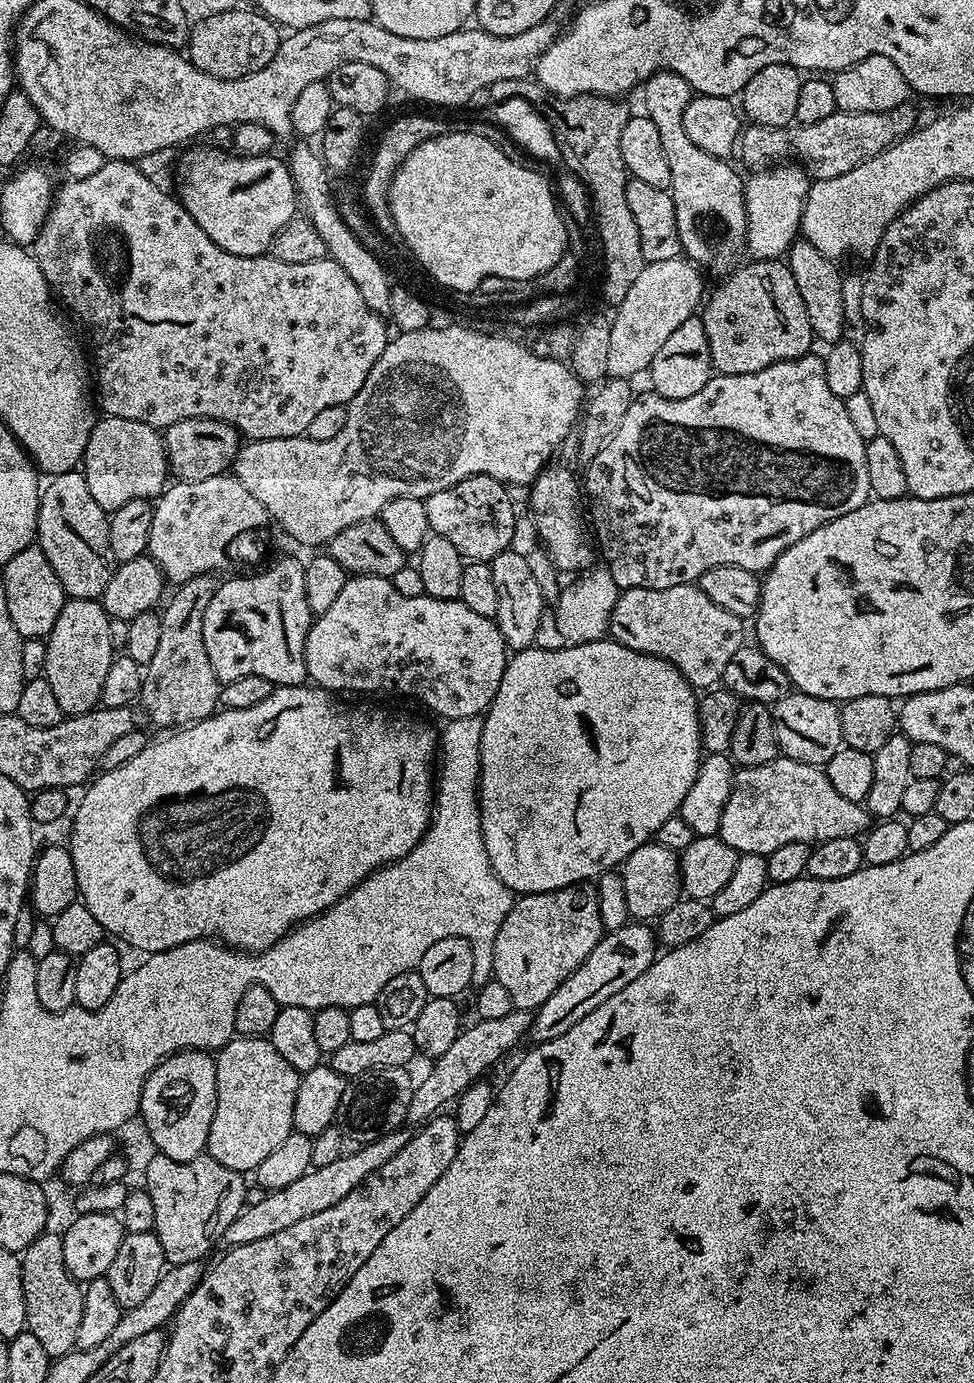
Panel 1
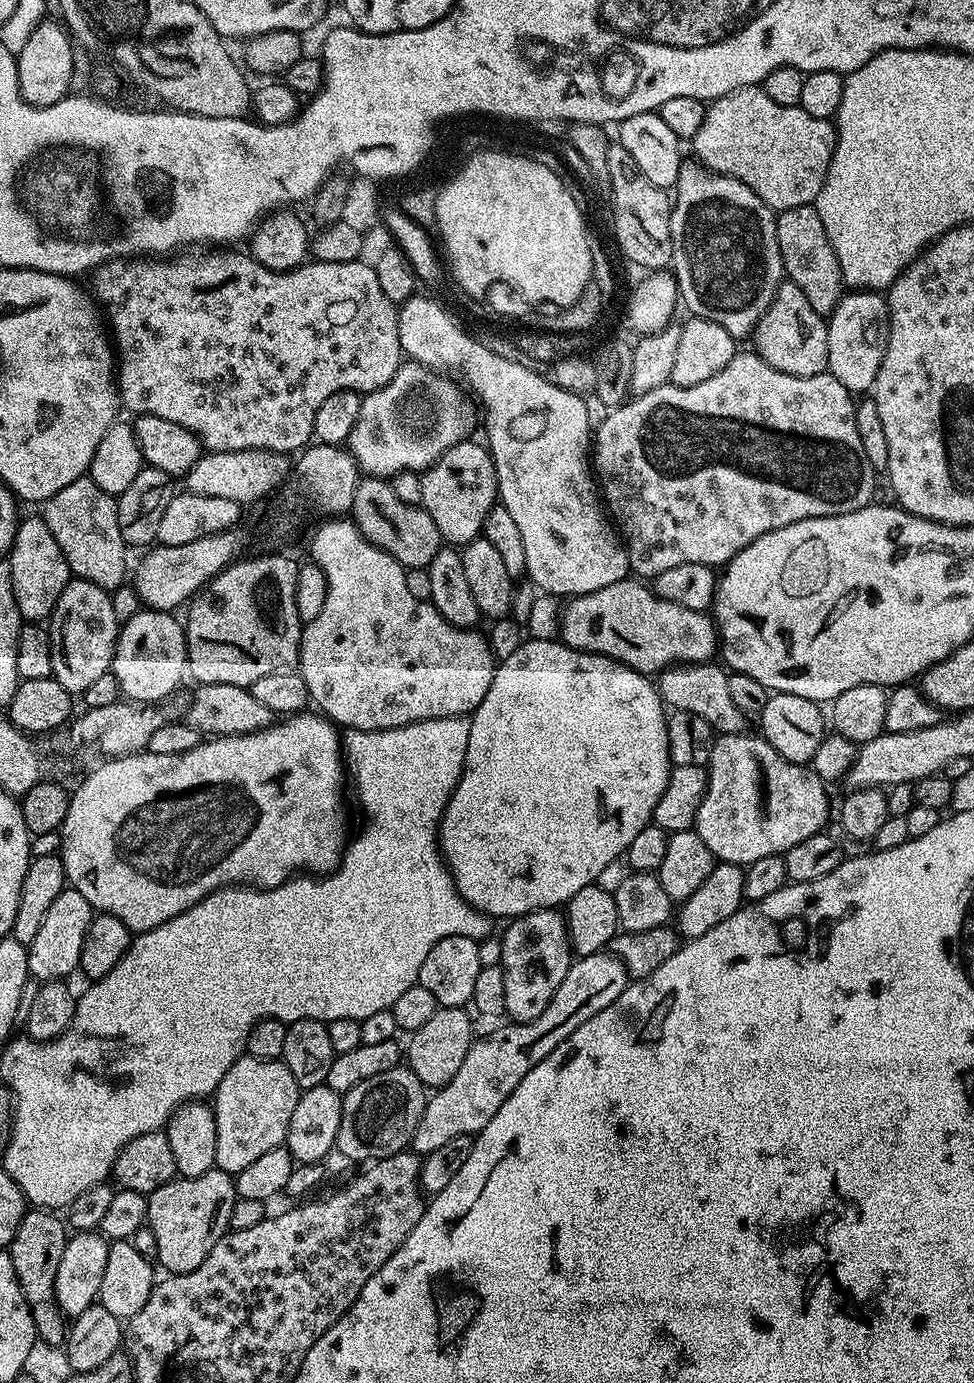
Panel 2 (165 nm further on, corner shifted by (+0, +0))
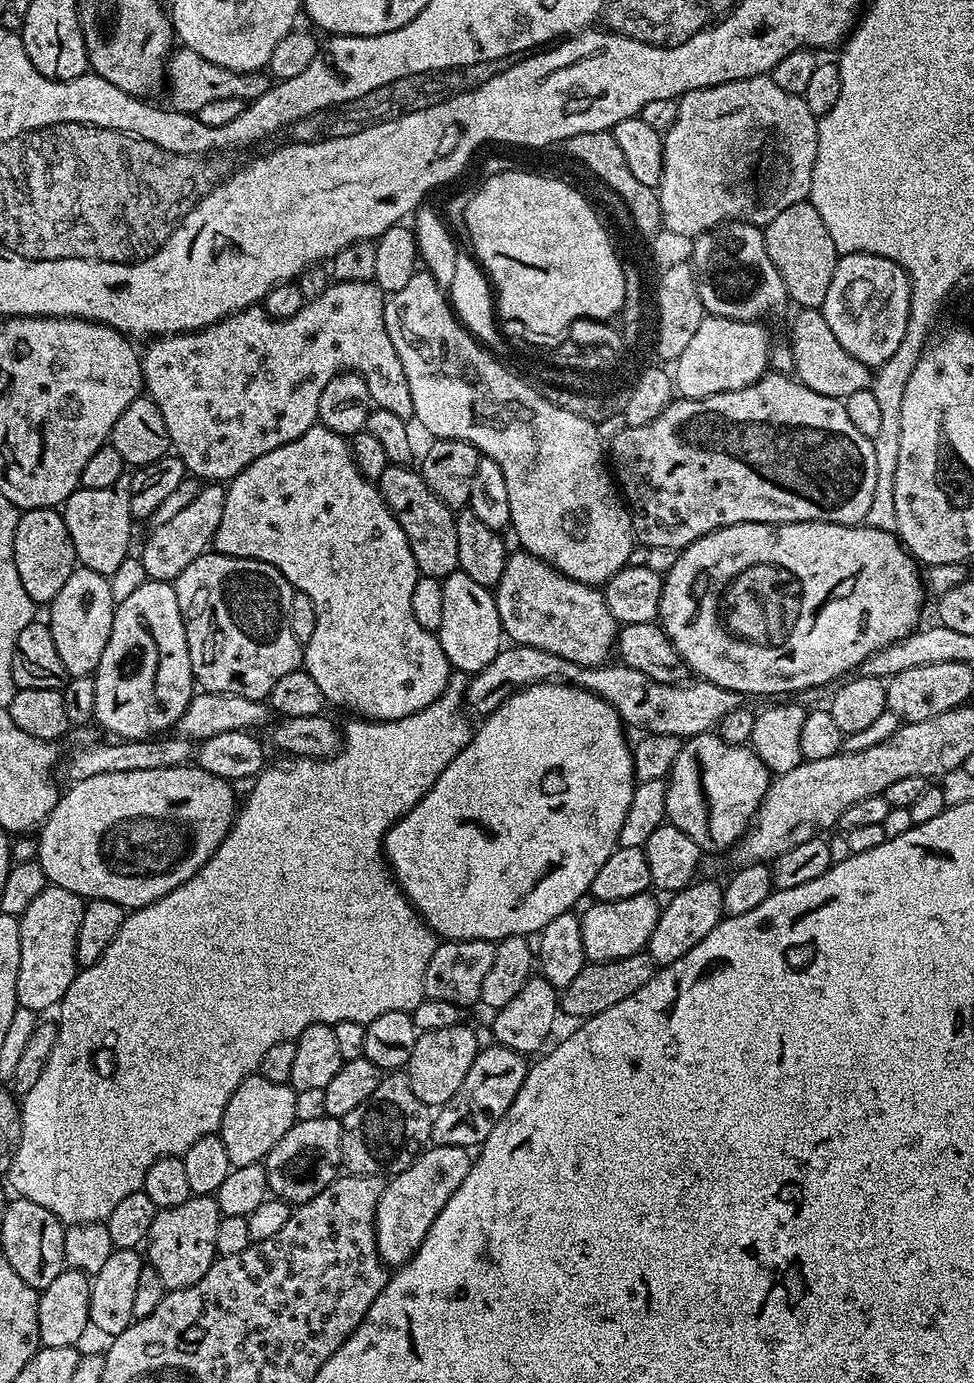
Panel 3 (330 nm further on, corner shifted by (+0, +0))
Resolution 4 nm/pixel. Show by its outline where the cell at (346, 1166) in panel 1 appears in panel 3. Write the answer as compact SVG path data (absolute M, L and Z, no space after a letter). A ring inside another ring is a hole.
M492 1042L489 1048L481 1047L474 1058L474 1066L470 1066L466 1074L466 1082L458 1086L458 1094L450 1098L450 1102L440 1105L432 1117L433 1145L458 1146L469 1150L483 1144L484 1139L494 1130L501 1116L510 1110L510 1102L518 1094L522 1082L530 1067L529 1061L521 1053L503 1048Z

